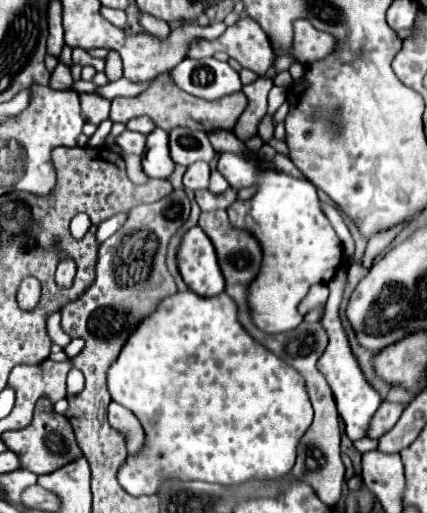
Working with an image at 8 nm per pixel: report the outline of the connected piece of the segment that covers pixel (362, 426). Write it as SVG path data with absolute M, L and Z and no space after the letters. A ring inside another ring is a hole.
M343 265L335 273L335 279L331 279L331 283L329 283L329 299L327 299L327 305L323 309L325 311L323 313L323 327L329 333L329 345L327 345L327 351L323 353L323 357L319 359L319 369L325 373L327 383L333 389L339 415L345 423L346 434L354 442L366 436L367 431L369 431L371 417L379 409L381 397L379 397L379 391L367 381L357 357L353 355L353 351L349 347L349 339L347 339L345 329L341 325L339 305L341 305L341 297L343 297L343 291L345 291L345 283L347 283L347 265Z

